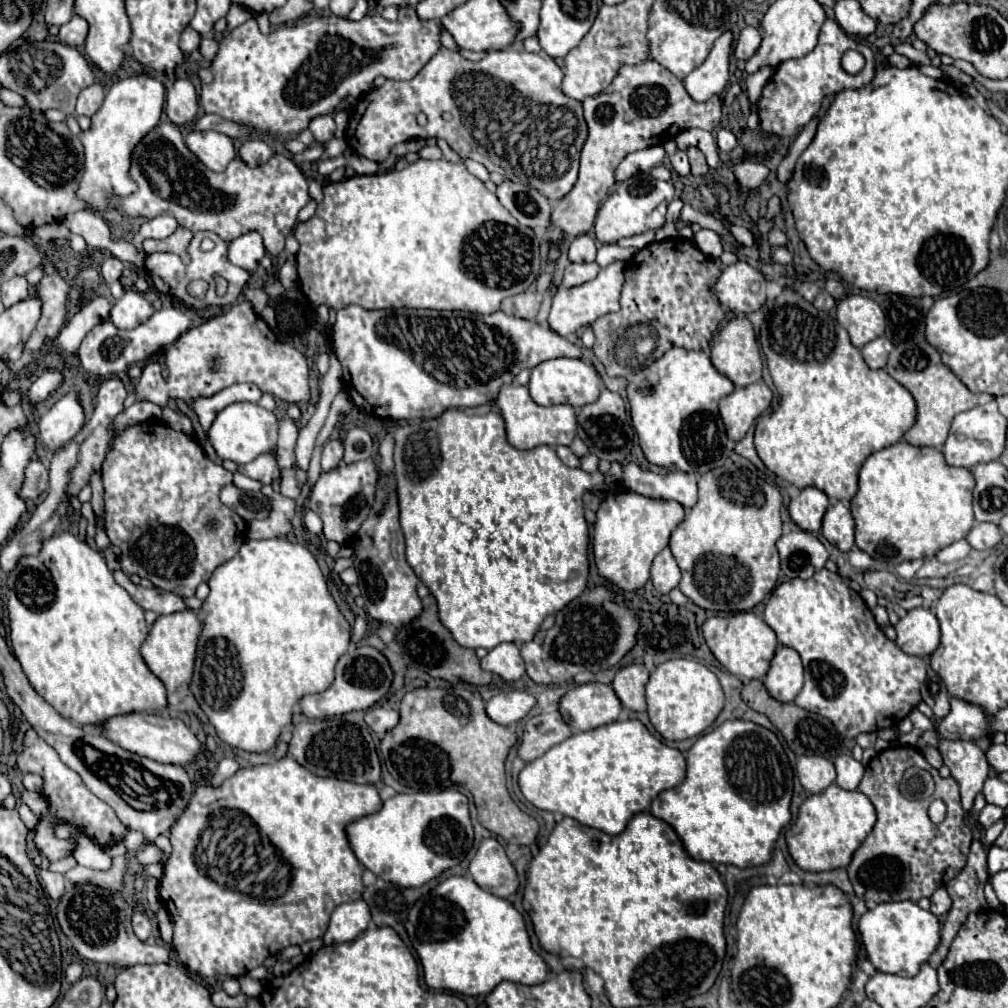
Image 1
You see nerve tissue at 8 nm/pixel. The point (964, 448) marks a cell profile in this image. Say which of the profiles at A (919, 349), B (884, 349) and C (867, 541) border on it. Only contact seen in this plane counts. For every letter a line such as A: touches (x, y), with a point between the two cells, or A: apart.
A: touches (950, 424)
B: apart
C: touches (951, 464)

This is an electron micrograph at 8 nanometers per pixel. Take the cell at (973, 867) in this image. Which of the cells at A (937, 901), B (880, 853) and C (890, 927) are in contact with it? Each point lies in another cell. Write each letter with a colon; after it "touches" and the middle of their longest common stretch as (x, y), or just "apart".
A: touches (950, 898)
B: touches (963, 866)
C: touches (936, 945)

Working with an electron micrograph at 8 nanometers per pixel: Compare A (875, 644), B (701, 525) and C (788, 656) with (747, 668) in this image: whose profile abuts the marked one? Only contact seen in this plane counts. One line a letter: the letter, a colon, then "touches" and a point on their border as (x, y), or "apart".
A: touches (770, 627)
B: touches (733, 612)
C: touches (770, 661)

